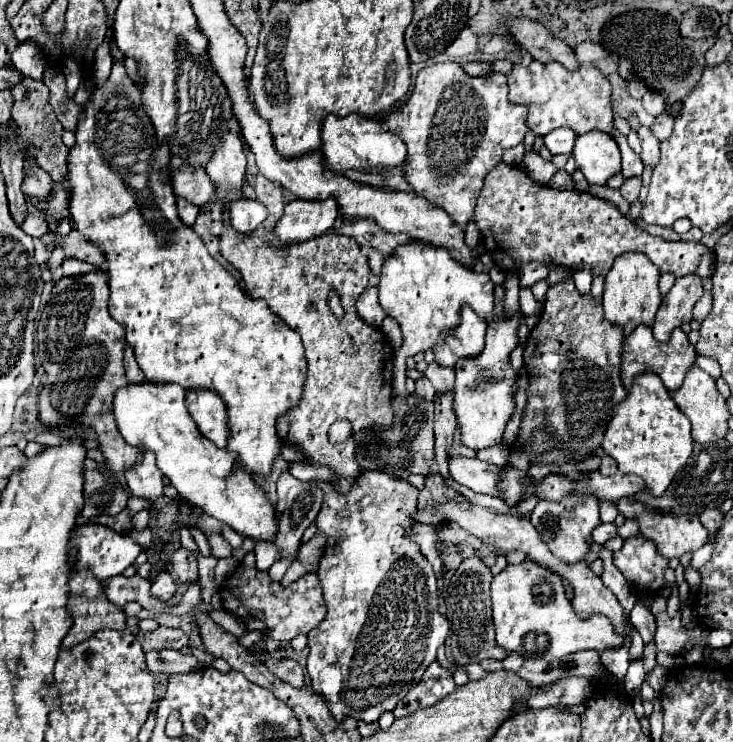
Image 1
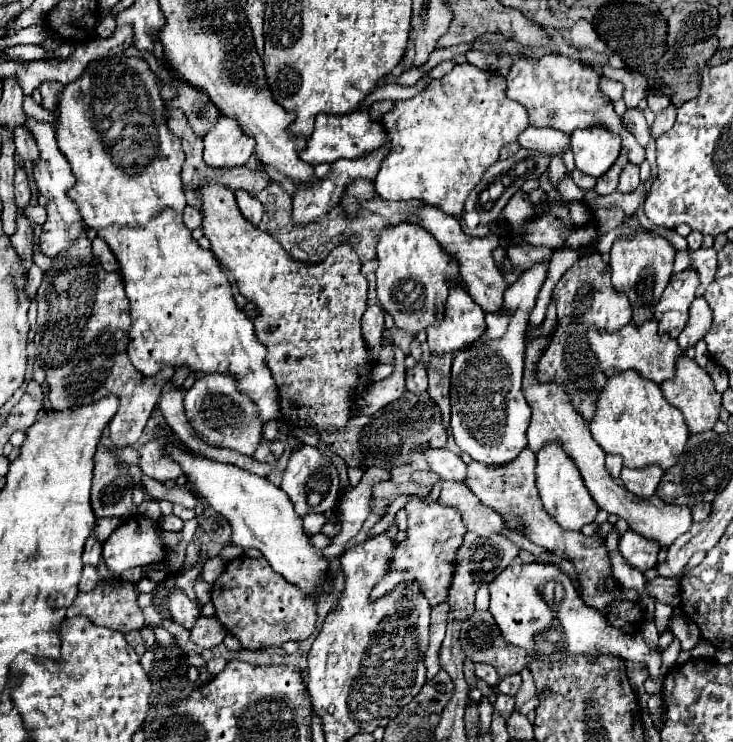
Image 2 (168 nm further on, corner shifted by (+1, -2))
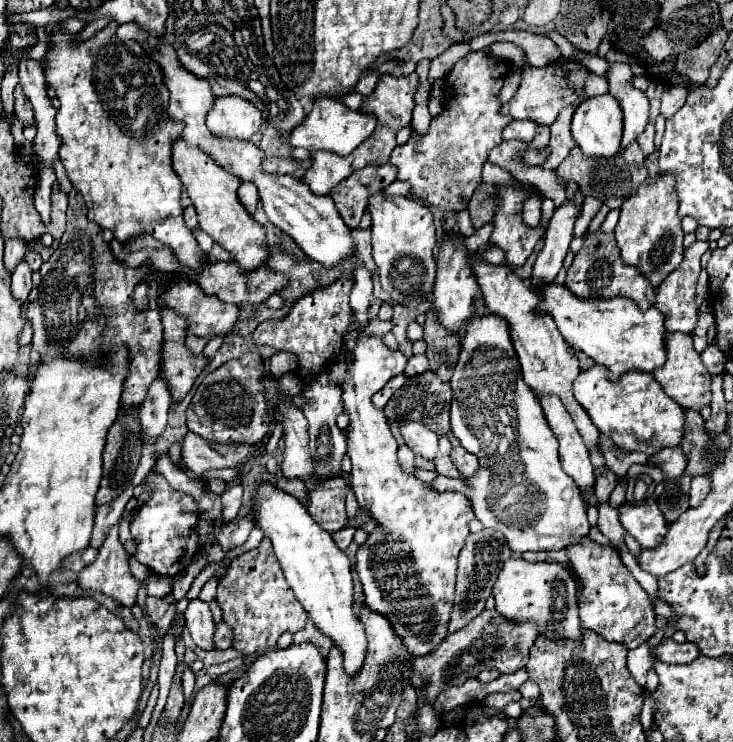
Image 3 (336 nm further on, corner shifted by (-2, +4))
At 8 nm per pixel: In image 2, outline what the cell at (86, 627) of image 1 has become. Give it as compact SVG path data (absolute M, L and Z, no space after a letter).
M103 561L99 563L97 570L99 578L101 578L99 587L95 587L89 593L77 593L73 605L67 609L67 619L75 617L75 615L85 615L91 623L103 625L109 629L117 629L121 633L129 633L133 629L143 627L143 613L137 607L137 597L139 597L137 587L133 583L124 581L121 576L111 573Z

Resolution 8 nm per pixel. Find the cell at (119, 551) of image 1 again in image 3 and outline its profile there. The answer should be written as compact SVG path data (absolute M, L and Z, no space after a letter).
M156 471L148 473L148 477L144 479L144 485L152 485L152 497L140 507L140 511L136 513L136 517L130 523L132 537L138 543L138 551L134 557L142 565L146 565L152 573L174 577L182 569L186 569L186 565L190 565L192 557L200 551L198 507L190 495L174 491L166 483L166 479Z

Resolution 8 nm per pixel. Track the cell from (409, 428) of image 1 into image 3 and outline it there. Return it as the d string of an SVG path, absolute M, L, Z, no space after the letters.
M424 371L424 375L416 375L410 381L412 381L410 385L404 385L402 389L398 389L392 395L392 399L388 401L388 405L384 409L386 417L394 419L396 423L418 421L440 435L448 435L450 433L450 399L452 399L450 383L436 379L436 375L432 371Z

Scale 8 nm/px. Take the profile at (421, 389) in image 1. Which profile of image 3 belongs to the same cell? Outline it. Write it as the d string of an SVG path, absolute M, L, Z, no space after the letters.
M412 355L408 359L408 365L404 369L404 375L406 377L412 377L412 375L420 375L424 371L428 371L428 359L426 359L426 355Z

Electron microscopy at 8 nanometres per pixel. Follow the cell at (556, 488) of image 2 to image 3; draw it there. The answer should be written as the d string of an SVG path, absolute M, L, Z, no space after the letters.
M542 395L540 405L544 409L546 421L560 441L560 463L562 469L576 481L576 485L586 491L594 487L594 467L590 461L588 447L584 445L572 417L562 407L558 395Z

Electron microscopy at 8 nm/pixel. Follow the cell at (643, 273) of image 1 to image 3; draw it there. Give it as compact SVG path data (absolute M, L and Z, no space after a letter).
M660 173L652 183L642 183L638 191L622 205L620 221L614 231L624 263L638 267L654 287L658 287L662 279L682 263L682 253L684 253L682 247L684 231L678 217L674 183L676 177L666 173Z

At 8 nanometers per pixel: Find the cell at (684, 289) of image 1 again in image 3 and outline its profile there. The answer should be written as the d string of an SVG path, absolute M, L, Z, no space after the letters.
M696 241L684 251L682 263L660 283L656 289L656 303L654 307L664 315L664 327L668 331L682 331L682 333L692 333L698 323L698 307L696 307L696 283L700 275L700 257L708 251L708 241Z

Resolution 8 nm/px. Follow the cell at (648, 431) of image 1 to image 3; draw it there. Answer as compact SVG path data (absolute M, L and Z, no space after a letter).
M594 365L586 371L580 371L580 377L574 381L574 397L588 411L592 423L624 451L642 451L652 457L656 451L666 447L678 447L682 441L684 427L684 411L682 407L670 399L660 383L652 375L644 375L642 371L630 371L622 375L618 381L610 381L606 377L606 367Z

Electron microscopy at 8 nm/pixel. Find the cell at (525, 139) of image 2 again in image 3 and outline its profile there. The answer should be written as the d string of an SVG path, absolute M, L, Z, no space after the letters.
M514 119L510 121L504 131L502 131L502 139L508 141L508 139L518 139L518 141L532 141L534 135L536 135L536 129L538 125L532 123L532 121L520 121L520 119Z

